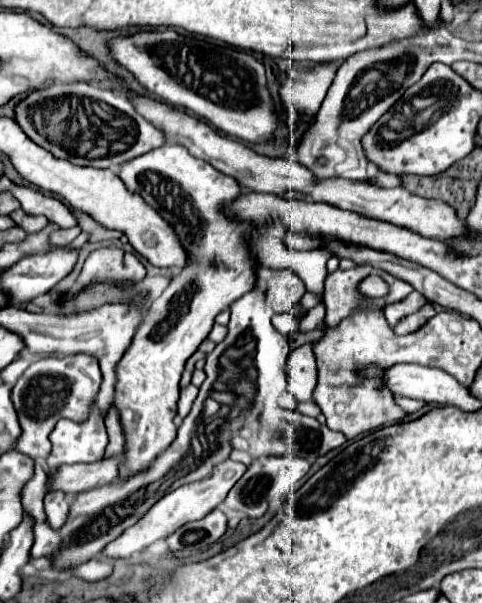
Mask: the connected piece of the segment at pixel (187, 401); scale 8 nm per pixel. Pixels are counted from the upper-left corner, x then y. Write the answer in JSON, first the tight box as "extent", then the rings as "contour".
{"extent":[179,384,197,418],"contour":[[[189,384],[187,388],[180,389],[180,397],[179,397],[179,418],[185,418],[187,414],[189,414],[189,410],[191,410],[191,406],[193,406],[193,402],[195,402],[195,398],[197,398],[197,386],[193,386],[193,384]]]}

